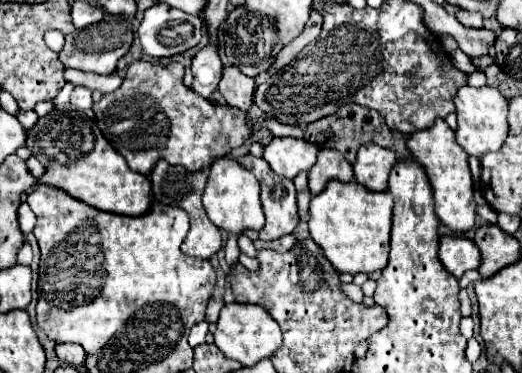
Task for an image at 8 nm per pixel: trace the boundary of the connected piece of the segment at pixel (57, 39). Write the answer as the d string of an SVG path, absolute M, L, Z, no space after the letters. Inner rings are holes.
M49 30L44 35L44 41L49 49L59 53L65 43L64 35L59 30Z

